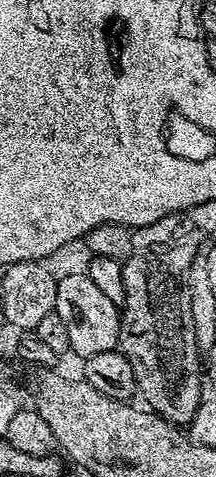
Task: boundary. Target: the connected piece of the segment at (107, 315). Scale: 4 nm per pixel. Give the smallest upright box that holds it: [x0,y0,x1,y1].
[54,272,122,359]

